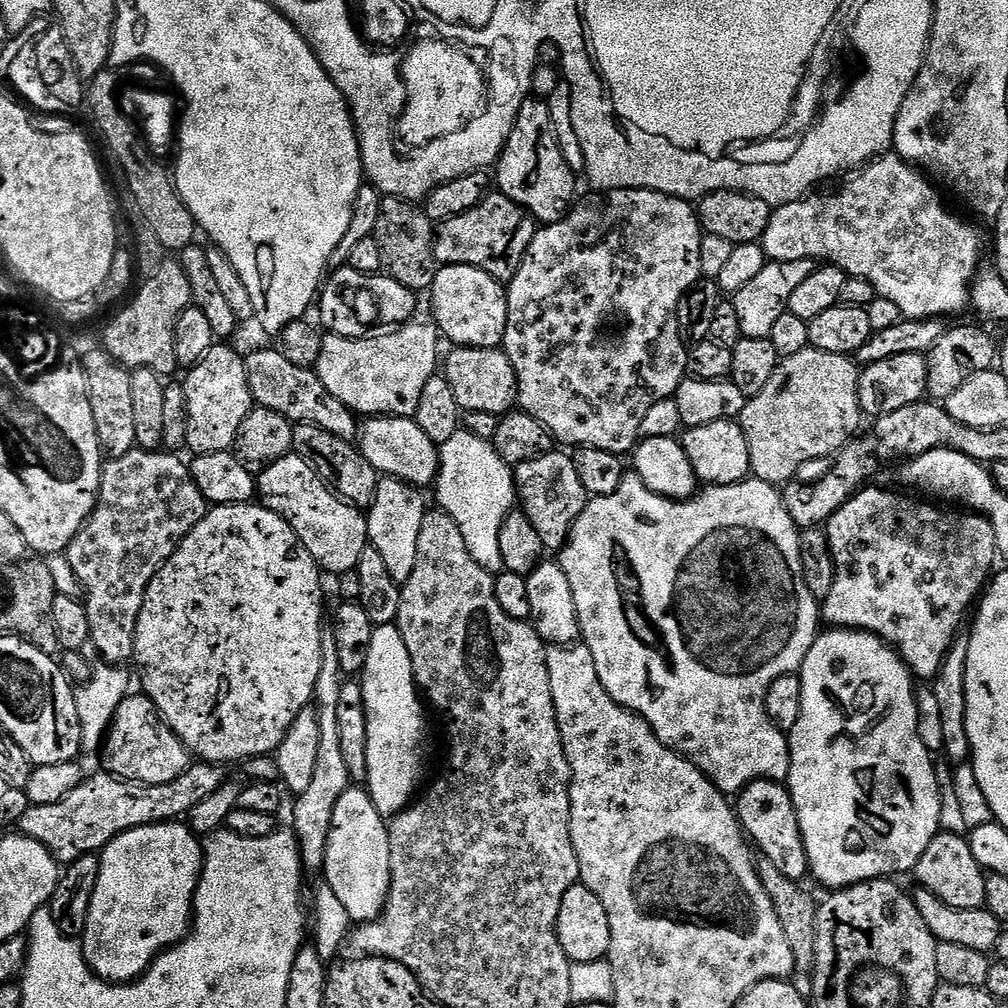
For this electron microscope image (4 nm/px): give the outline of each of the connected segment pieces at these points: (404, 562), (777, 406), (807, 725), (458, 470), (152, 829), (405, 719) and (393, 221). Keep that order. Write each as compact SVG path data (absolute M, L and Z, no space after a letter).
M384 476L377 479L374 502L366 509L369 545L382 554L390 578L401 586L408 581L410 574L414 574L414 562L418 562L418 534L422 531L422 518L426 511L424 495L412 484Z
M811 346L793 356L783 357L777 363L774 374L770 374L770 382L766 382L766 386L762 386L762 390L758 390L758 394L749 399L738 417L749 444L751 475L755 479L765 480L767 484L783 486L795 481L799 477L796 475L807 464L815 460L827 461L833 454L839 453L861 431L862 413L858 398L860 374L861 369L852 356L826 354Z
M851 628L824 630L819 633L810 646L806 658L800 663L798 673L802 682L802 714L794 725L794 730L787 733L788 753L790 754L790 770L786 787L792 795L794 810L798 814L798 826L806 846L807 867L812 867L816 880L825 884L828 890L849 888L851 884L862 884L865 880L892 878L895 872L911 873L916 867L918 857L930 846L933 836L940 827L940 790L936 781L937 765L932 765L933 753L924 744L924 736L920 732L920 712L916 709L916 692L912 689L914 677L908 670L908 665L897 654L896 649L884 643L871 632L862 632Z
M461 428L440 447L440 469L436 475L434 491L439 511L450 514L462 530L466 550L487 572L504 571L502 549L498 547L498 533L502 522L514 511L517 503L513 469L502 459L492 444Z
M187 823L151 824L150 826L142 826L141 828L126 830L122 834L118 834L118 838L110 841L104 847L104 851L99 853L99 857L98 882L94 886L94 898L90 898L90 914L86 918L86 926L82 937L84 957L90 966L90 970L98 979L107 980L109 984L130 984L133 980L140 979L147 972L149 966L160 957L160 953L166 952L170 948L175 948L188 935L194 915L192 901L196 898L196 887L200 881L200 871L204 869L204 845L201 837L197 836Z
M395 624L373 627L369 654L358 681L366 716L366 790L378 814L386 818L399 816L421 791L428 720L424 717L426 704L412 669L410 650L406 650L406 642L402 642L402 634Z
M384 196L378 210L378 222L374 222L372 237L378 242L382 258L383 275L388 275L393 285L408 289L409 293L427 293L436 277L436 255L432 249L434 222L423 207L398 197Z

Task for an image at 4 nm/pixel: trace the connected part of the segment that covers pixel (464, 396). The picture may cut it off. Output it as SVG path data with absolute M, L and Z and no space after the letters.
M461 348L451 349L453 352L442 360L442 375L450 382L450 390L454 390L454 399L464 412L482 410L485 414L503 416L513 411L518 404L516 391L516 375L514 366L510 366L510 358L500 348Z

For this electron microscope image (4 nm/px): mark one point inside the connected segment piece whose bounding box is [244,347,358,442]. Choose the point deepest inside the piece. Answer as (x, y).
(266, 368)

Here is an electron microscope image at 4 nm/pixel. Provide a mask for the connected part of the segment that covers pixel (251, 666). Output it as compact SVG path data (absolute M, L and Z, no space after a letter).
M217 504L209 507L207 514L190 530L190 534L178 546L178 550L154 574L142 602L136 627L136 650L134 664L140 667L140 680L144 683L143 695L149 696L159 712L161 721L188 748L197 761L229 766L235 760L247 762L256 756L275 753L286 730L294 726L294 718L313 703L316 683L324 657L324 588L320 585L322 569L316 559L302 546L298 534L278 514L263 504Z

